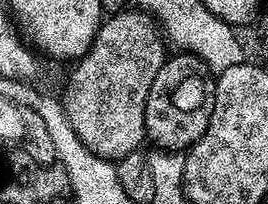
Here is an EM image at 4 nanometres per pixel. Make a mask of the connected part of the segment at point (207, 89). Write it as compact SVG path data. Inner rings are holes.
M190 53L171 55L149 88L146 103L146 135L155 149L185 153L208 130L214 109L213 77L202 60Z

